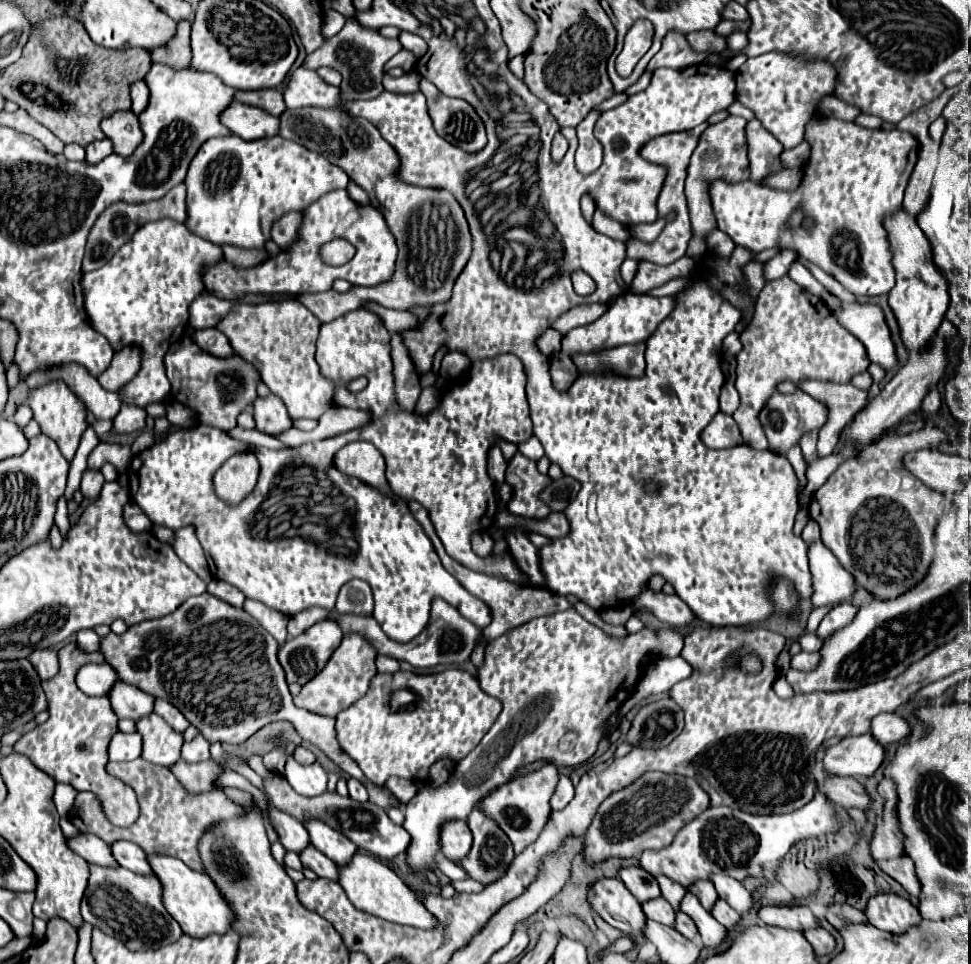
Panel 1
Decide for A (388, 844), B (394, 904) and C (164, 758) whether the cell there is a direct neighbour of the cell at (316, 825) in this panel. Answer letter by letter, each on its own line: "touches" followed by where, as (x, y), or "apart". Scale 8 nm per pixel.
A: touches (333, 828)
B: touches (349, 859)
C: apart

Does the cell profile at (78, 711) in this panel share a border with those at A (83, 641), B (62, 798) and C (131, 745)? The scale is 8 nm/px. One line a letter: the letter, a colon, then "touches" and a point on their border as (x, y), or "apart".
A: touches (84, 652)
B: touches (68, 784)
C: touches (107, 745)

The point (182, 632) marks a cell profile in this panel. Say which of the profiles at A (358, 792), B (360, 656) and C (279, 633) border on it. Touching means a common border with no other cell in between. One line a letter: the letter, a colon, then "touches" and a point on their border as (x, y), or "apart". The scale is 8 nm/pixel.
A: touches (362, 783)
B: touches (312, 712)
C: touches (261, 624)

